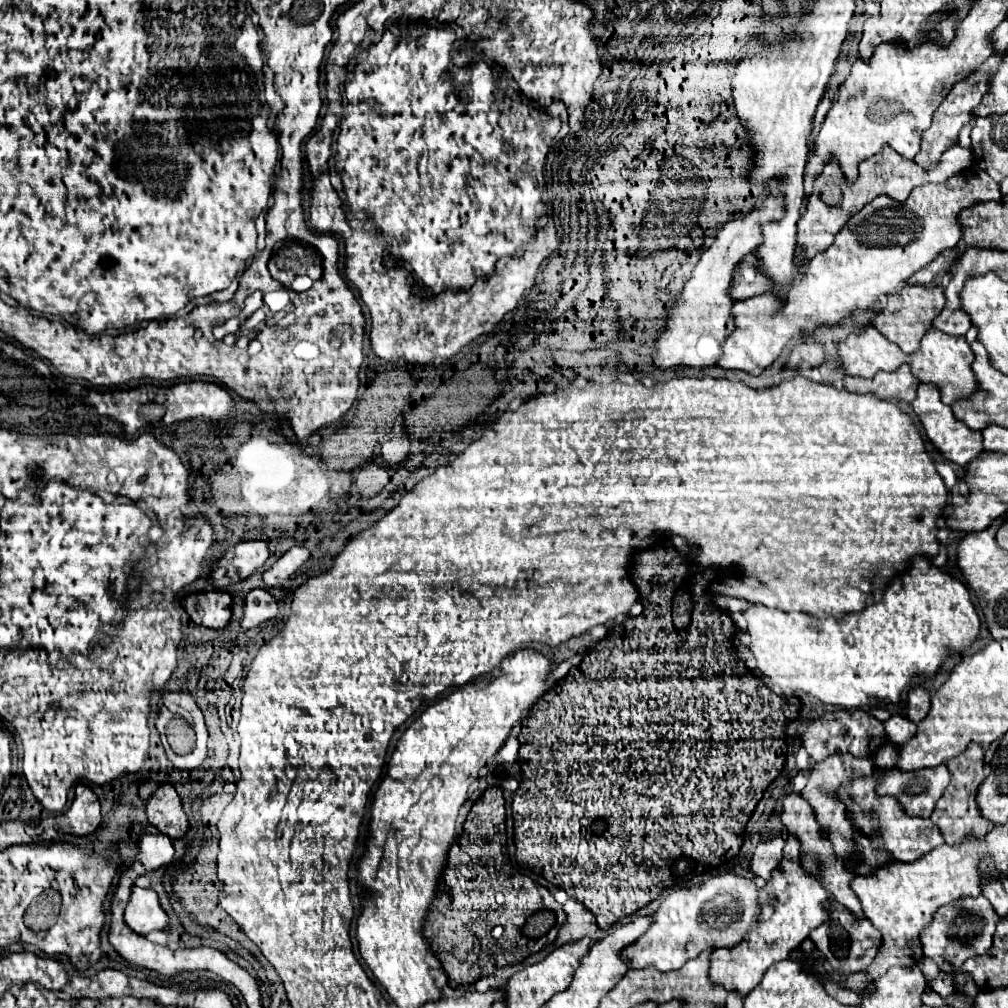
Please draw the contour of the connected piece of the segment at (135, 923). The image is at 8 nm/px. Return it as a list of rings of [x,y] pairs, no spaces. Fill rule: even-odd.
[[[135,886],[131,900],[125,908],[125,922],[131,930],[139,934],[149,934],[153,930],[165,930],[169,926],[169,916],[161,908],[155,890]]]

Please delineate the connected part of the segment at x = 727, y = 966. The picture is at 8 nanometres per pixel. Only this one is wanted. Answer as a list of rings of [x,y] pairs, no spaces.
[[[795,836],[787,838],[783,856],[785,858],[777,870],[773,870],[771,880],[759,890],[759,902],[763,908],[759,922],[735,948],[719,948],[713,952],[711,980],[721,984],[725,990],[737,990],[743,996],[749,994],[749,990],[761,982],[763,972],[771,964],[785,960],[793,948],[799,948],[801,942],[809,938],[811,930],[829,920],[825,904],[833,900],[833,894],[823,888],[819,878],[811,878],[811,874],[801,866],[801,842]]]

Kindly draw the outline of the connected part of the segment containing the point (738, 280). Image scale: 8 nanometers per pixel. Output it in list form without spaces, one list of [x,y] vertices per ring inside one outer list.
[[[749,254],[733,272],[733,298],[735,300],[747,300],[751,296],[759,296],[765,292],[771,292],[775,284],[761,272],[759,260],[755,254]]]

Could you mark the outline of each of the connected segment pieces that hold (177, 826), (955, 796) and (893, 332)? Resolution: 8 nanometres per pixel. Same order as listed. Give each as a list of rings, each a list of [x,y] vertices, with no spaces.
[[[163,784],[149,798],[147,818],[161,834],[167,834],[171,840],[183,838],[189,830],[189,820],[187,814],[183,812],[181,798],[171,784]]]
[[[969,744],[959,756],[951,758],[945,762],[949,772],[951,772],[951,782],[945,788],[943,796],[939,798],[933,814],[931,814],[931,822],[935,826],[939,826],[941,836],[947,844],[953,842],[961,842],[961,838],[967,838],[969,834],[977,834],[977,836],[985,836],[989,830],[989,822],[981,816],[981,810],[977,806],[977,790],[985,780],[985,770],[983,770],[983,750],[981,744]]]
[[[915,284],[915,286],[905,286],[901,292],[891,294],[887,298],[887,306],[885,310],[881,310],[871,322],[873,326],[891,342],[895,342],[901,350],[905,352],[913,352],[919,348],[921,338],[925,336],[925,332],[931,328],[933,318],[943,310],[945,306],[945,294],[943,294],[943,286],[923,286],[923,284]]]

